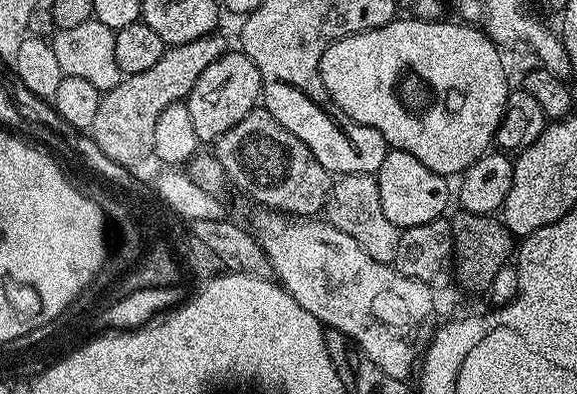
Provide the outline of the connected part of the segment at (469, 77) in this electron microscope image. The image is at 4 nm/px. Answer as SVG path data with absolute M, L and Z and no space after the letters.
M395 17L388 25L380 25L380 29L368 29L330 43L328 49L324 49L324 53L320 57L322 84L324 89L328 89L332 101L336 101L336 105L340 109L344 109L344 113L348 113L348 117L352 117L352 121L356 121L360 125L368 125L379 131L384 137L384 141L393 150L412 153L412 157L416 157L416 161L424 161L424 165L428 165L428 169L432 169L432 173L437 175L461 176L462 172L467 171L481 155L485 155L491 150L498 134L506 98L510 96L512 90L511 84L506 84L506 71L502 68L503 52L498 44L478 25L469 25L460 21L442 23L443 21L417 17L402 18Z

